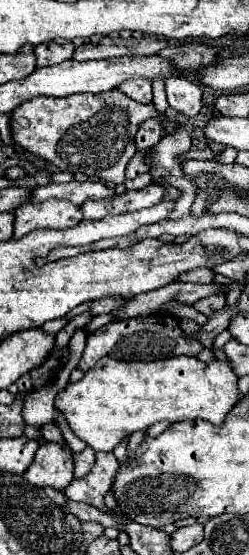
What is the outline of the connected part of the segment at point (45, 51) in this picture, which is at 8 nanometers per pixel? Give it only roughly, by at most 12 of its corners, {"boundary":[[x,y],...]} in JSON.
{"boundary":[[50,40],[36,46],[38,66],[52,66],[72,58],[74,44]]}

